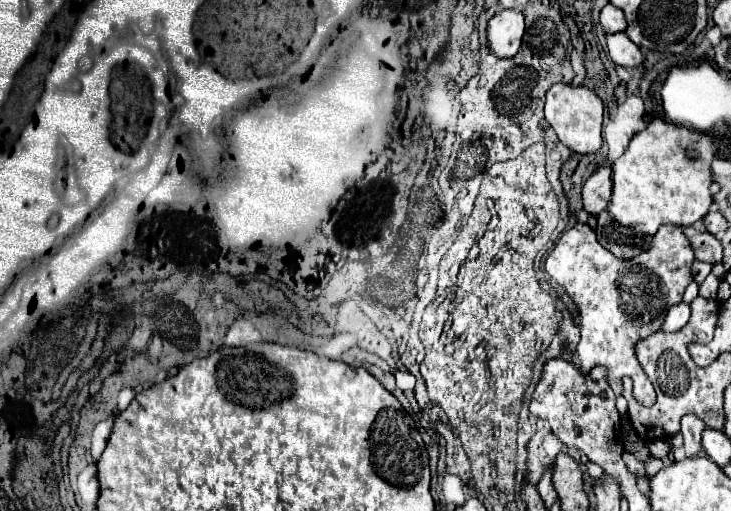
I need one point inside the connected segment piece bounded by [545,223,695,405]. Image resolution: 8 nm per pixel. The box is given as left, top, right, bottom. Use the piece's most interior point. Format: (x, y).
(620, 302)

